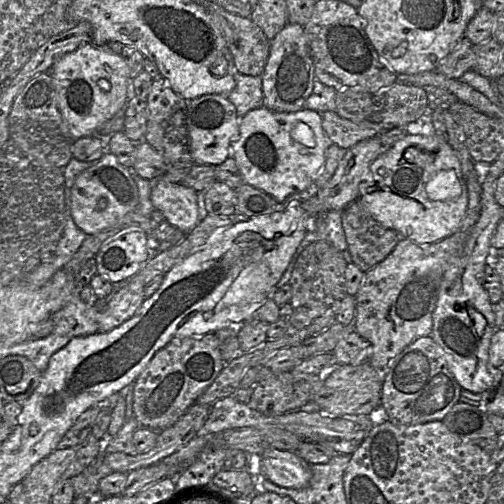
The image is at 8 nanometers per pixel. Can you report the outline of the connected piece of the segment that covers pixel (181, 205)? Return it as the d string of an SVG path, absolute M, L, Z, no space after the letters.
M167 181L153 182L150 198L155 210L163 214L165 221L185 234L192 231L201 220L198 207L198 193L180 183Z

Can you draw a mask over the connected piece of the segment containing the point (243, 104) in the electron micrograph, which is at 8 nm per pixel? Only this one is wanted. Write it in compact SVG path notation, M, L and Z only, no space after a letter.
M238 71L233 77L236 85L226 97L241 118L250 110L263 106L262 79L261 76L245 75Z

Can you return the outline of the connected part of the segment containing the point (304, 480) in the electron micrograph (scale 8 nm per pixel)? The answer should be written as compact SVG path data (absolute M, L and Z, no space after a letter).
M264 451L261 455L261 470L266 479L285 488L305 488L312 476L310 465L295 451Z

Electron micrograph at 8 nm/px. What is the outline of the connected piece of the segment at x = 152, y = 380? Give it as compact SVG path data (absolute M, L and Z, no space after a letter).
M215 333L172 340L155 353L133 384L133 416L140 426L162 431L172 426L224 368Z

